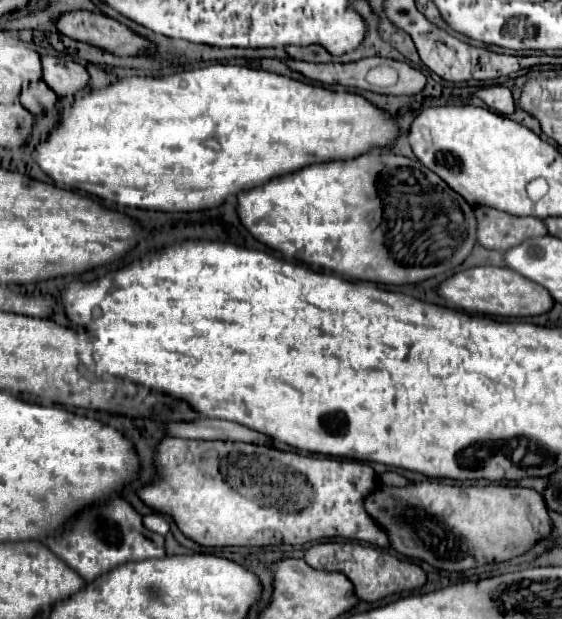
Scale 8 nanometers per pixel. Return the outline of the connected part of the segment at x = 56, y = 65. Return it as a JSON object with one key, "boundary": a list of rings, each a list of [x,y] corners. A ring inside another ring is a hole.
{"boundary":[[[45,55],[41,57],[43,63],[43,81],[59,95],[69,97],[89,85],[89,73],[83,65],[65,61],[63,57]]]}

